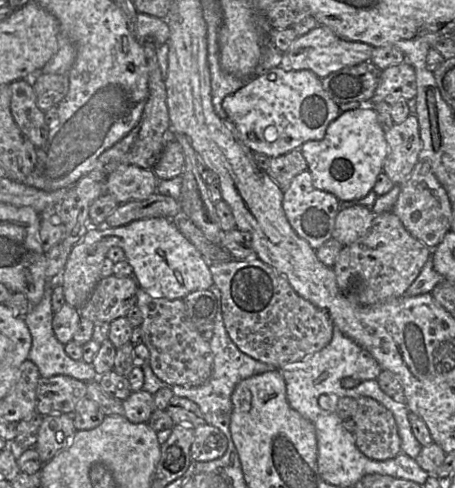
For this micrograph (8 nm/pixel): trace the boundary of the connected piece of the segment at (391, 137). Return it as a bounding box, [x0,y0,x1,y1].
[383,113,423,185]

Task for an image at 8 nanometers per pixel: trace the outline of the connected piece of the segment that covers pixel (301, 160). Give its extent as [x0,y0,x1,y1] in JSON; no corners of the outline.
[266,148,308,192]

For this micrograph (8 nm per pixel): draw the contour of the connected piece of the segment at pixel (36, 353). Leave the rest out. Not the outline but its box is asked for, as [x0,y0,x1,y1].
[23,283,98,383]

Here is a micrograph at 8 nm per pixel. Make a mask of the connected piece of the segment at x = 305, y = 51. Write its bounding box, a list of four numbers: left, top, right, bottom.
[284,26,373,79]

